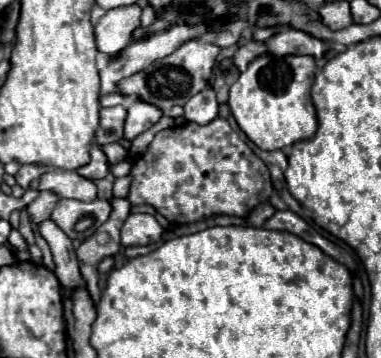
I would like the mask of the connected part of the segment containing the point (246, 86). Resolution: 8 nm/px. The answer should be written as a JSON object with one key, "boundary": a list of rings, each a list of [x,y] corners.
{"boundary":[[[259,56],[255,58],[239,80],[231,86],[229,108],[247,134],[247,138],[261,150],[281,150],[299,140],[311,138],[317,132],[317,114],[311,102],[311,84],[315,78],[315,60],[311,56]]]}

